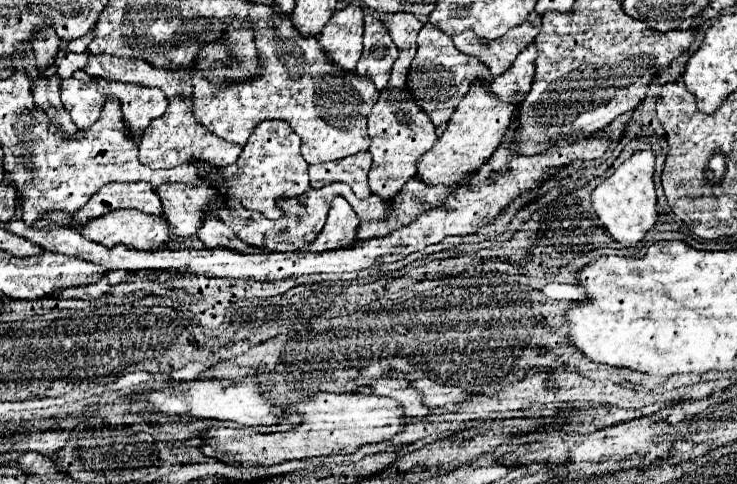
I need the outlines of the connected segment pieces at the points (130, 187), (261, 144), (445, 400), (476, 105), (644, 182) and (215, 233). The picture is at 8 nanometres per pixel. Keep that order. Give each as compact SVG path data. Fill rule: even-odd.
M146 182L109 183L97 191L91 201L75 213L69 213L73 219L69 227L79 227L93 217L103 217L115 209L139 209L143 213L161 215L161 201L155 188Z
M283 121L263 123L263 131L255 129L233 167L199 167L199 177L207 179L223 197L237 199L245 209L259 211L263 215L275 209L275 203L279 199L293 199L303 195L309 189L309 165L299 151L301 137L297 137L293 129L279 131L279 123Z
M419 379L419 381L413 381L411 385L423 393L423 403L429 409L445 407L447 411L457 411L459 403L471 399L471 393L463 391L461 387L445 387L429 379Z
M485 83L471 85L469 93L461 99L451 121L447 123L447 131L427 153L421 155L417 163L417 177L421 177L427 185L459 185L467 175L475 173L485 161L489 161L509 129L509 123L513 123L515 109L517 107L513 103L493 97Z
M639 151L621 167L617 167L617 171L593 191L593 207L597 211L597 217L601 219L601 225L611 233L611 237L617 243L625 247L639 245L645 239L645 233L657 223L659 213L653 173L655 173L653 153Z
M207 217L203 227L199 229L201 243L205 249L233 249L237 253L265 253L263 249L253 249L253 245L245 245L223 221Z

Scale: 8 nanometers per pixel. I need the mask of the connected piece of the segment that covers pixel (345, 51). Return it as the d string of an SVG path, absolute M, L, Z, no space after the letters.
M345 7L329 19L319 35L319 45L323 47L329 61L337 63L345 71L355 71L361 57L363 41L363 9Z

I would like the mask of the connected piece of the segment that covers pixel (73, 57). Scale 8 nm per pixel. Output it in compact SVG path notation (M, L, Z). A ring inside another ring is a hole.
M67 51L65 57L61 57L61 61L59 61L59 77L67 79L73 75L73 71L83 69L83 67L85 67L85 53L77 55L77 53Z

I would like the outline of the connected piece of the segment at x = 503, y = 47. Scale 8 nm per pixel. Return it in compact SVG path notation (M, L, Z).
M533 11L527 21L509 29L509 33L505 33L501 39L485 41L481 37L477 37L473 31L465 31L465 33L455 35L453 43L457 45L457 49L461 49L461 53L481 59L489 67L491 75L497 77L497 75L505 73L505 69L509 69L509 65L513 65L513 61L517 59L517 53L521 53L521 49L525 49L529 43L533 43L539 29L541 29L541 17Z

